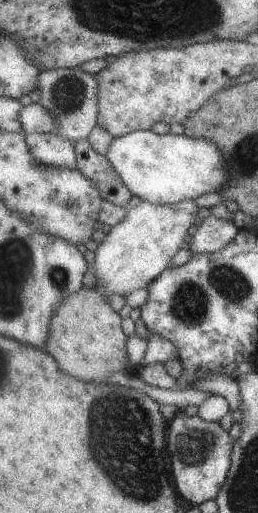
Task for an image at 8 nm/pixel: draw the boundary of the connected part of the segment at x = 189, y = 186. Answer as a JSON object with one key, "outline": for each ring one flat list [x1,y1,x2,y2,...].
{"outline":[[138,129,113,137,104,154,122,184,141,201,170,204,192,201,207,192,219,192,227,174,217,146,206,139,193,139,170,132,159,135,150,129]]}

